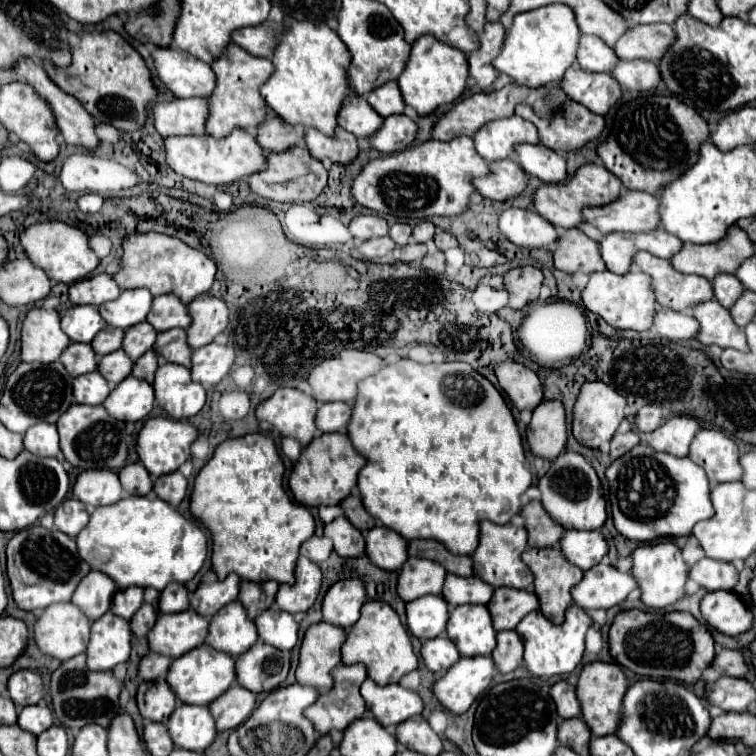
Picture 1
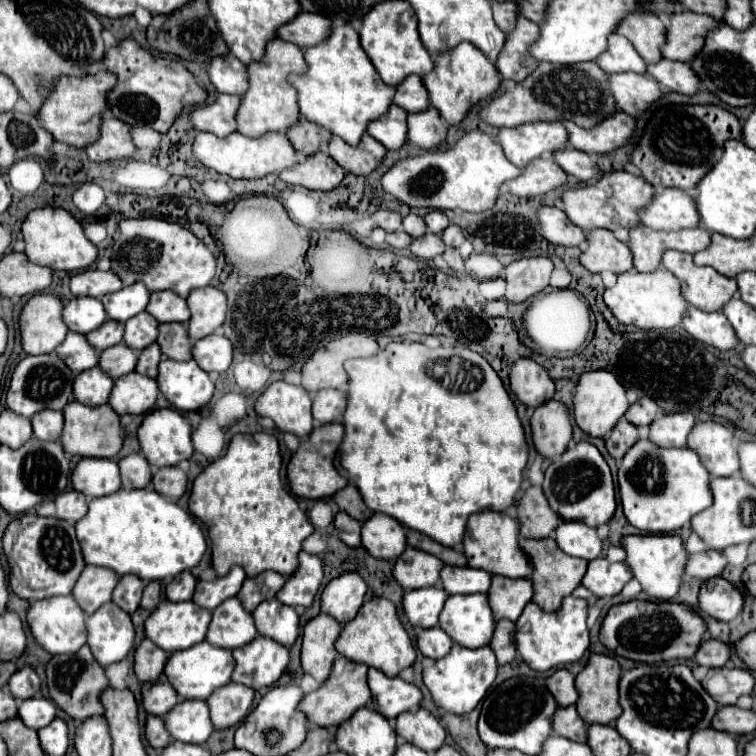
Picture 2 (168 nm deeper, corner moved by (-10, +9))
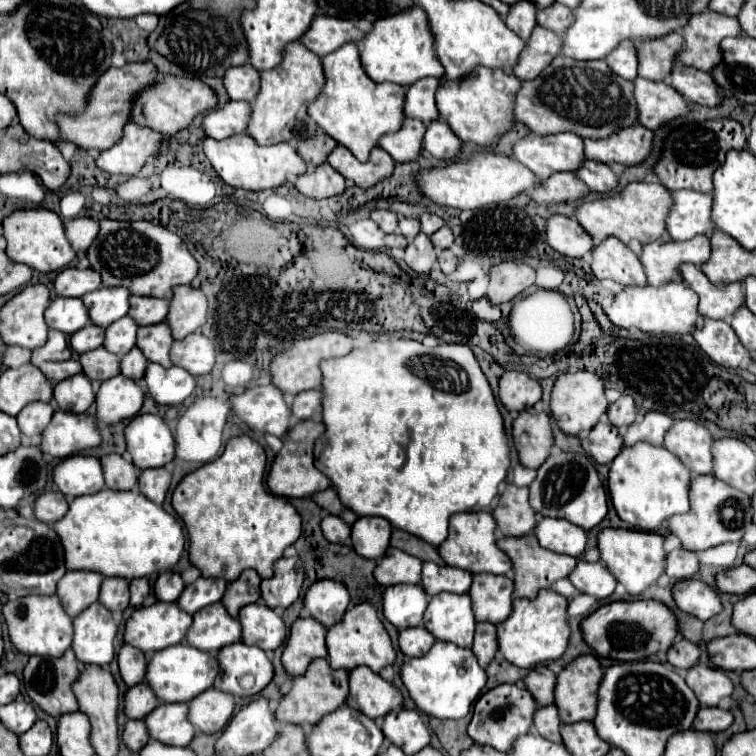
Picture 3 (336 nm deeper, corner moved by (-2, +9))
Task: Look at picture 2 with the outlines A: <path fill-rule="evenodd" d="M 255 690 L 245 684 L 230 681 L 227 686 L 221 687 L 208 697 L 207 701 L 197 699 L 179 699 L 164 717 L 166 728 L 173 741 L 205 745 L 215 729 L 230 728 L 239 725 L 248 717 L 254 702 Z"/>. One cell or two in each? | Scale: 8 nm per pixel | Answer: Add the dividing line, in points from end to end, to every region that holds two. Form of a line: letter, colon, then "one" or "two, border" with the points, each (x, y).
A: two, border (207, 701), (210, 719), (215, 728)

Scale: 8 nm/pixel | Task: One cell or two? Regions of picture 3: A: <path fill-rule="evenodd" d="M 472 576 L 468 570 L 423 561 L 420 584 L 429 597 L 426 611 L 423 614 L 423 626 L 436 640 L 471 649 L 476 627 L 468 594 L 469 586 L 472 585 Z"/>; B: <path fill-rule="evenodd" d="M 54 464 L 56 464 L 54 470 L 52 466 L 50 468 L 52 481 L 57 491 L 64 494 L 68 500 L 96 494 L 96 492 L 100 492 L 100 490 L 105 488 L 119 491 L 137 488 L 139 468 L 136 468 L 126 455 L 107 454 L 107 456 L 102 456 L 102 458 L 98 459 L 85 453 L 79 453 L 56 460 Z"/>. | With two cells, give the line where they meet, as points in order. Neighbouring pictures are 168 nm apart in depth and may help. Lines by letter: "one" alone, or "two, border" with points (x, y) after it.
A: two, border (467, 593), (441, 591), (429, 597)
B: two, border (99, 458), (102, 473), (105, 487)

